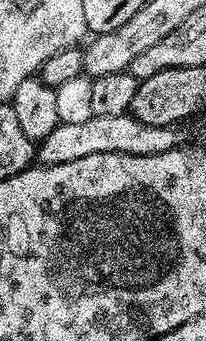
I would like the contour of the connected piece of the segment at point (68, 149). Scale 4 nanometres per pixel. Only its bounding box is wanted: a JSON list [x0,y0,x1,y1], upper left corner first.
[36,113,179,166]

